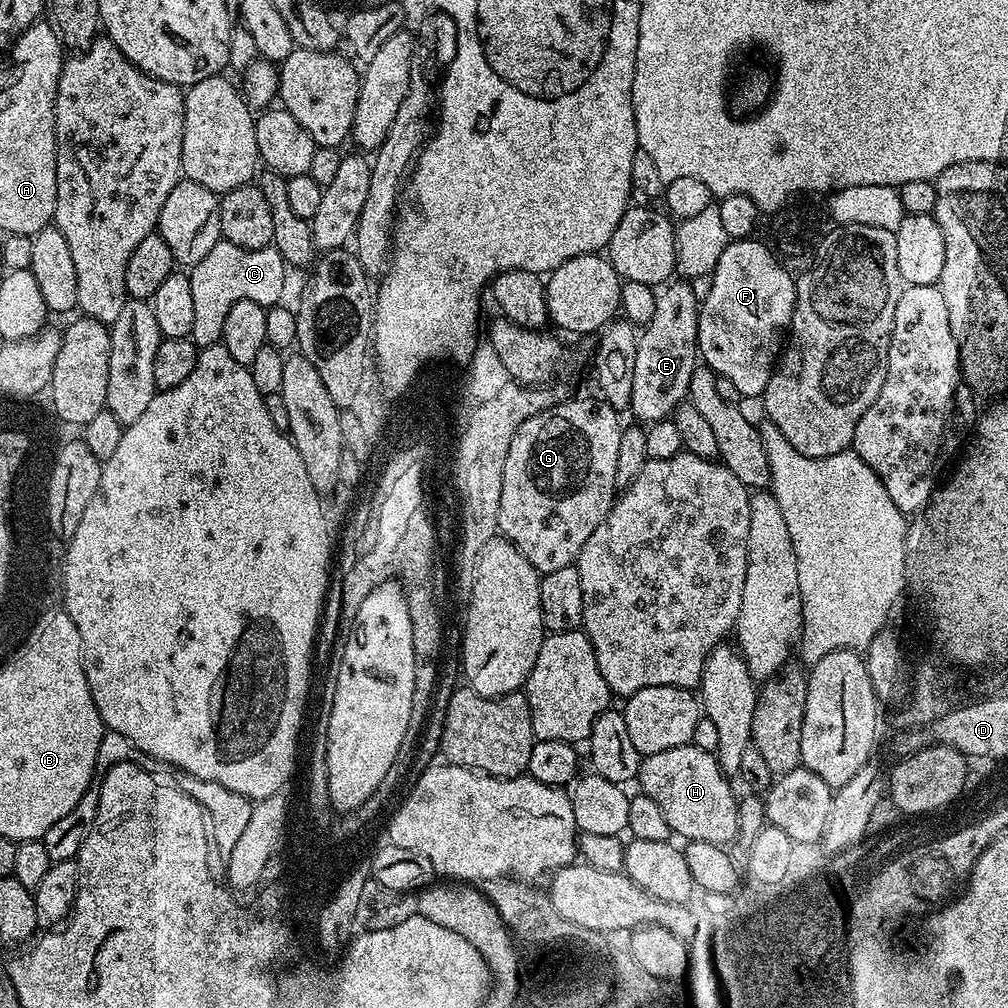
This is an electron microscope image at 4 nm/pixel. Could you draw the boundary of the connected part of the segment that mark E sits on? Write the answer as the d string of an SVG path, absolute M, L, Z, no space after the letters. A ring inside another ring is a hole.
M676 278L657 291L654 318L643 325L635 355L634 388L631 414L640 422L667 420L679 404L688 400L690 378L698 367L698 318L700 300L698 292L687 279Z

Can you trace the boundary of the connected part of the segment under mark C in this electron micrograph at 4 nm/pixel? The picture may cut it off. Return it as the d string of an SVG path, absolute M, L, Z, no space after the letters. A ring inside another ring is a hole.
M223 238L206 258L202 258L202 262L191 265L188 281L190 294L194 297L194 326L190 339L196 343L197 349L221 343L226 314L230 314L234 302L249 300L265 306L279 305L285 267L282 254L275 246L246 250Z

